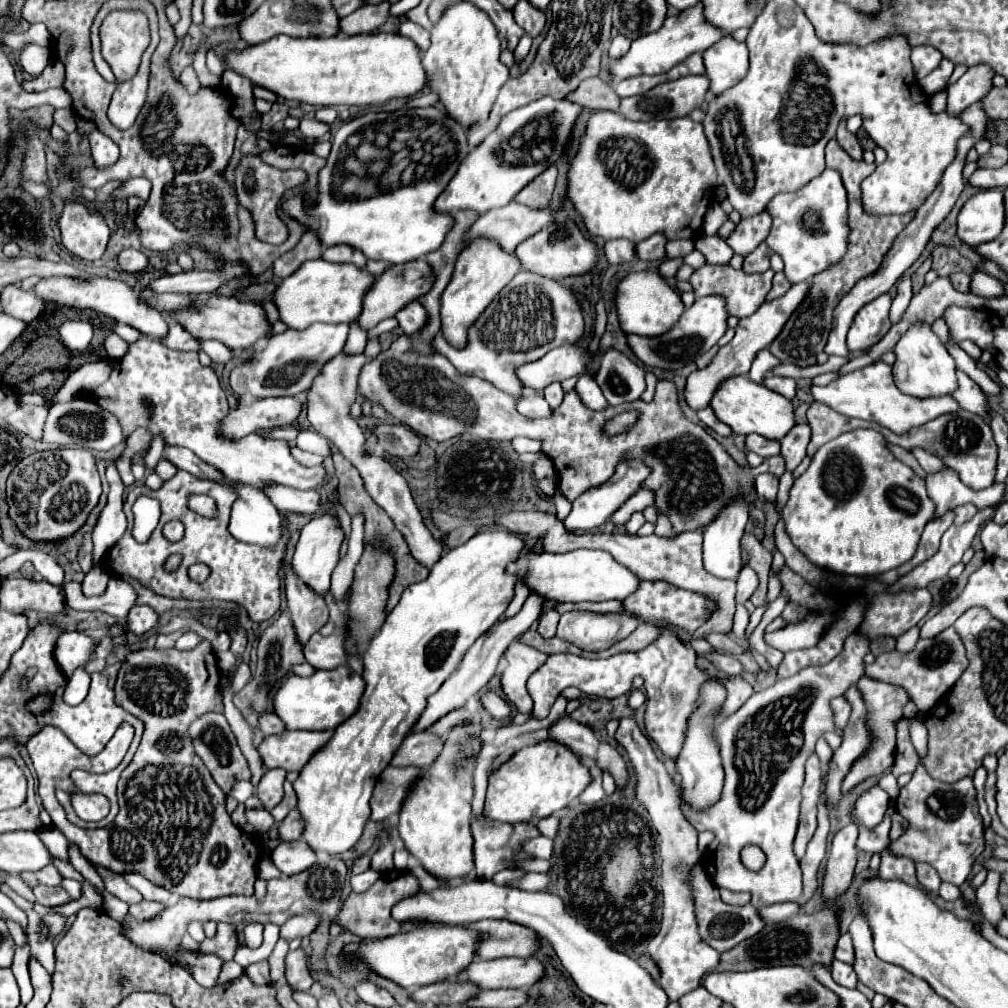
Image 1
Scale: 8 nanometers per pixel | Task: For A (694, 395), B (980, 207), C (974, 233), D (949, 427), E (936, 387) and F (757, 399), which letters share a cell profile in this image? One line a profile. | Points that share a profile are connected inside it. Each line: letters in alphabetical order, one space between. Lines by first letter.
A
B C
D
E
F

